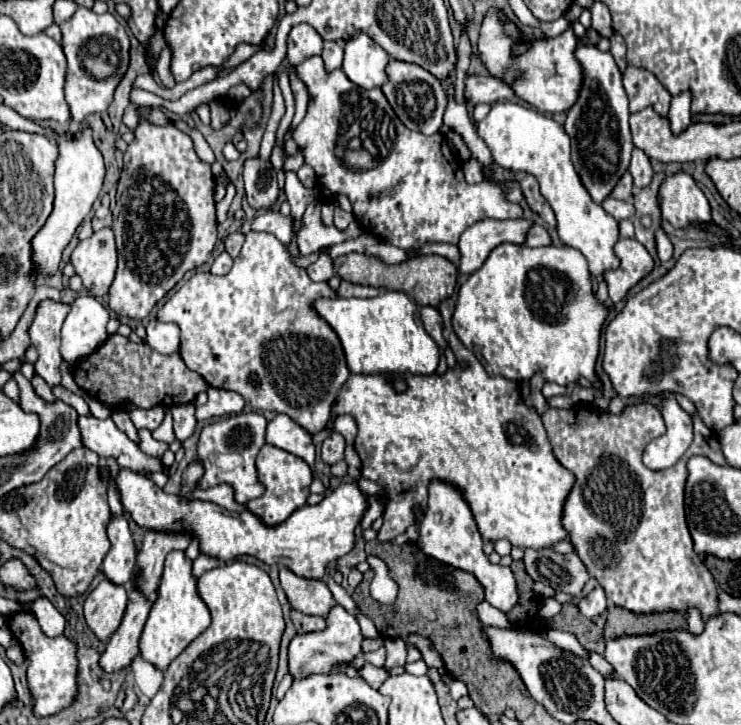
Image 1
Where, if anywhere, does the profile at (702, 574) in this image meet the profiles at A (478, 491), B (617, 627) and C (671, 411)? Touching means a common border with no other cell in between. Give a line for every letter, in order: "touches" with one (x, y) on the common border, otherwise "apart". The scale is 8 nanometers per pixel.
A: touches (565, 468)
B: touches (646, 612)
C: touches (661, 435)

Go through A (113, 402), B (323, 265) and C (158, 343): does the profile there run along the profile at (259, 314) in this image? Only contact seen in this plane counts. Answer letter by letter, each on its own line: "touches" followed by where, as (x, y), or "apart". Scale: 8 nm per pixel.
A: touches (193, 370)
B: touches (311, 278)
C: touches (177, 326)

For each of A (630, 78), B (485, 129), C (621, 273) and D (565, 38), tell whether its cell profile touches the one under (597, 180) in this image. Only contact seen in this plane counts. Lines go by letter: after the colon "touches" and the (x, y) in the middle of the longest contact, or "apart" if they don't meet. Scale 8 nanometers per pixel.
A: touches (623, 85)
B: touches (576, 170)
C: apart
D: touches (579, 66)

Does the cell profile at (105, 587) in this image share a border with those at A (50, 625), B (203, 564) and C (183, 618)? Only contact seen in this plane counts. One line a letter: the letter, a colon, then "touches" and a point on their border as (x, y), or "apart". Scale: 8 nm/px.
A: apart
B: apart
C: apart

